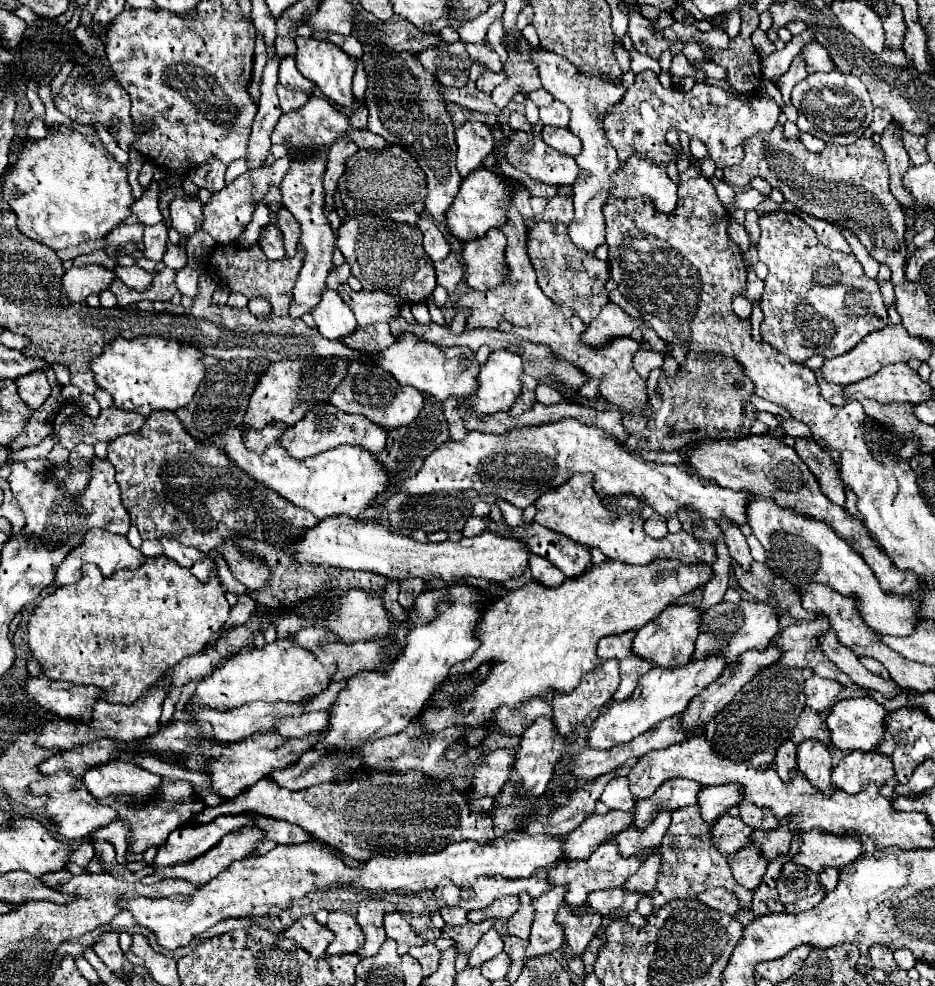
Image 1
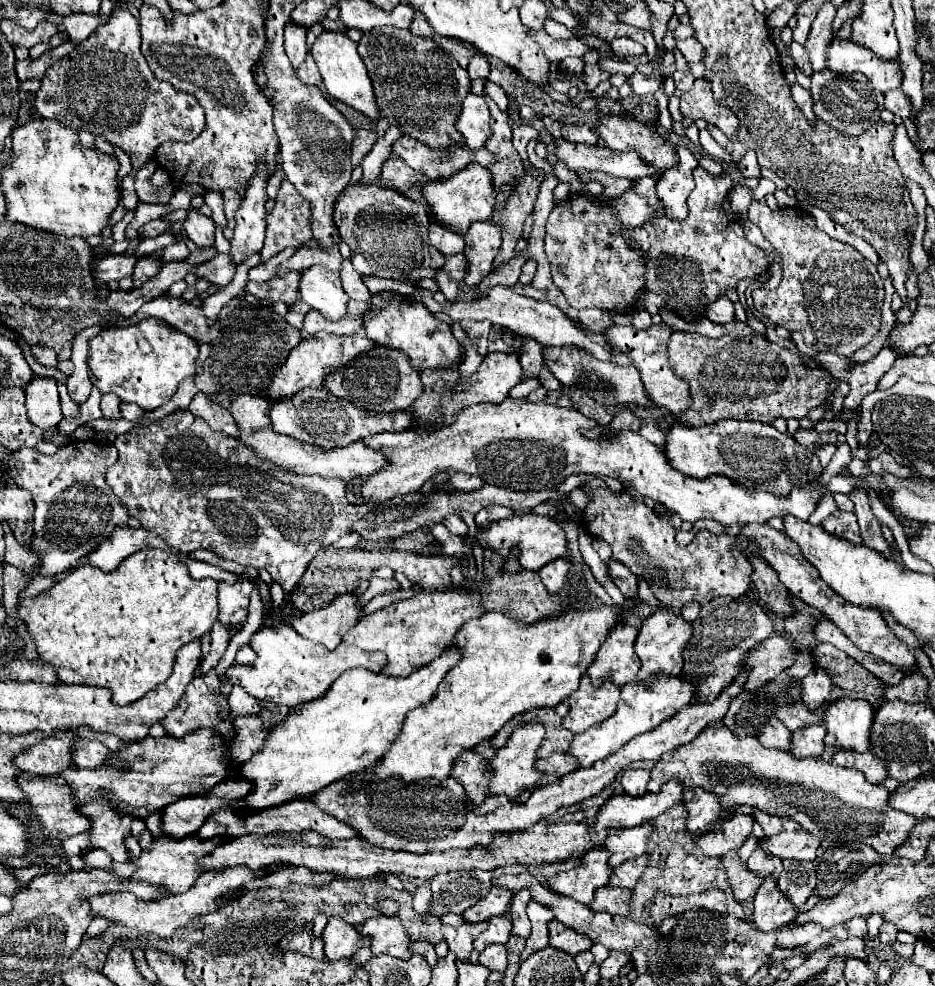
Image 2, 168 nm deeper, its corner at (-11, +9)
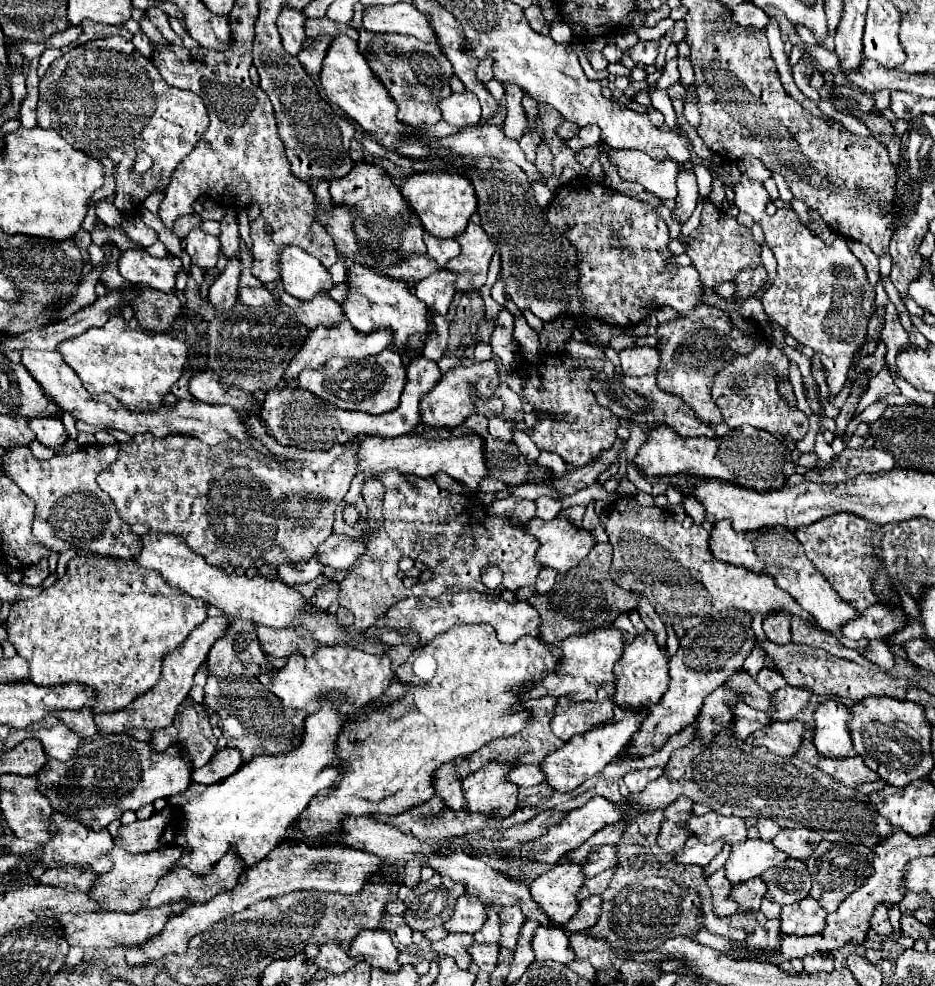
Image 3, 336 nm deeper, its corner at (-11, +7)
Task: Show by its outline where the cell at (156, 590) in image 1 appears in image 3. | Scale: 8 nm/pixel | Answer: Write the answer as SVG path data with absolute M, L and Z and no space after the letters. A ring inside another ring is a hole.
M87 555L73 557L67 565L67 573L57 579L49 589L43 589L39 595L31 599L21 599L11 605L11 613L7 617L7 633L17 653L29 661L33 683L85 683L97 691L97 701L91 707L77 712L57 711L54 714L75 733L91 737L99 732L91 719L91 709L103 713L119 711L135 701L135 695L143 695L145 691L155 687L161 675L163 657L179 647L183 639L187 639L187 635L193 631L193 627L203 623L205 617L207 601L195 599L171 587L159 575L159 571L143 569L133 559Z

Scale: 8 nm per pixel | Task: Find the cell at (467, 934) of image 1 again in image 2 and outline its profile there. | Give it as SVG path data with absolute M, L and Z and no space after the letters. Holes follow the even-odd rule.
M463 923L461 927L447 927L443 925L441 933L443 933L443 939L447 941L449 945L449 951L453 951L457 955L457 959L461 961L467 961L471 951L473 951L473 939L483 931L487 929L487 923L479 923L479 925L467 925Z

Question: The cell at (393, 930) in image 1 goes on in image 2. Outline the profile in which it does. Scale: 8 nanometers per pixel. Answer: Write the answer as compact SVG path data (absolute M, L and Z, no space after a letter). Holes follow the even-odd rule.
M379 915L367 919L359 929L361 937L371 937L373 955L391 955L407 961L411 957L409 937L403 937L403 925L397 917Z

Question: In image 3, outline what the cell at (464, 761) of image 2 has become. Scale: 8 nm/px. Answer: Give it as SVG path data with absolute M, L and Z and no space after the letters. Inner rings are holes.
M445 763L435 771L435 791L451 809L465 807L465 795L461 789L461 777L453 763Z

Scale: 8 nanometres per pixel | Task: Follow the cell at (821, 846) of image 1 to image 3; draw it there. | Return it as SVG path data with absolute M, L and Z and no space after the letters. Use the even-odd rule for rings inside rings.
M747 839L743 843L735 843L729 861L725 863L727 879L737 885L751 877L759 877L769 867L783 865L785 859L789 859L789 855L783 855L783 851L779 851L773 843L761 839Z

